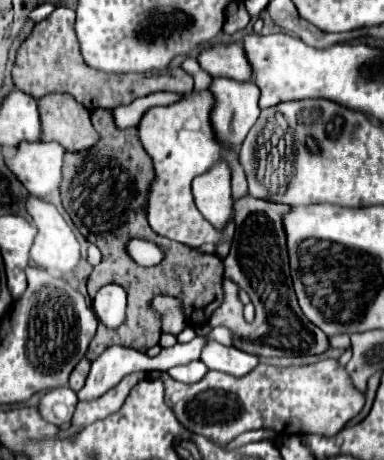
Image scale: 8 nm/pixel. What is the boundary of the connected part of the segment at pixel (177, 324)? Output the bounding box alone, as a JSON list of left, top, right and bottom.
[150,297,188,335]

